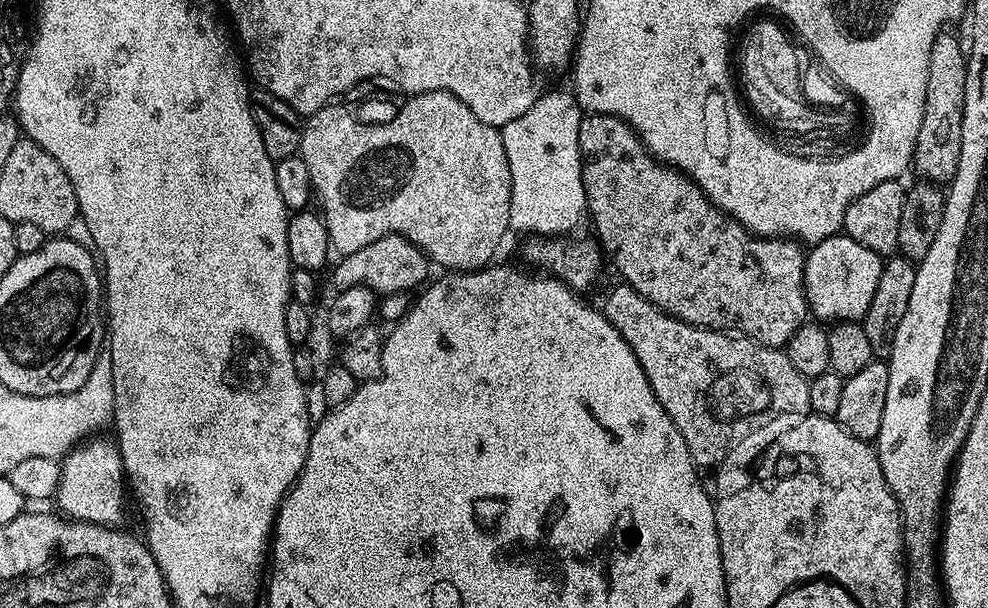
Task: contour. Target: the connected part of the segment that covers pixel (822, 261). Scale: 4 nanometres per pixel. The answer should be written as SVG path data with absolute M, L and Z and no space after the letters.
M837 234L811 245L804 257L804 293L811 315L820 322L863 321L866 310L870 310L870 302L874 299L874 290L878 290L878 278L883 269L884 260L878 253L866 250L862 242L854 242L854 238L849 236Z

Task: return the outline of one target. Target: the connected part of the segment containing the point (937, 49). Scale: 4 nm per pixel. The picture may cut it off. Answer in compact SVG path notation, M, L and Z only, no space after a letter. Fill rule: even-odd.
M945 30L934 38L934 46L930 52L930 66L926 78L926 106L922 110L922 126L918 130L916 149L912 155L912 164L921 172L925 181L941 186L951 184L958 170L958 158L962 154L962 118L966 102L966 74L968 73L968 57L966 48L960 45L956 36Z

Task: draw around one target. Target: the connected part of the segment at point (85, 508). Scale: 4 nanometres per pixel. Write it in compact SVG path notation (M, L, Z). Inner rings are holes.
M96 434L79 443L60 466L60 481L54 497L59 511L69 520L85 520L88 524L101 524L107 528L123 525L126 477L120 448L115 439Z

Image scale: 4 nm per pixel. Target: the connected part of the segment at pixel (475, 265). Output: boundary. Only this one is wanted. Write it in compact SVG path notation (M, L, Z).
M418 92L405 100L408 101L399 105L399 112L394 120L382 125L362 124L344 106L323 108L303 121L298 154L310 169L310 182L318 204L320 200L319 211L328 231L328 243L335 251L337 248L340 256L349 256L354 254L354 250L362 250L362 246L370 246L370 242L383 236L404 236L414 242L414 246L421 248L433 265L441 264L444 270L475 272L478 268L487 268L493 263L495 256L492 255L495 254L500 239L510 232L510 162L506 162L506 146L500 137L501 129L474 118L474 114L470 114L470 106L466 106L449 92Z

